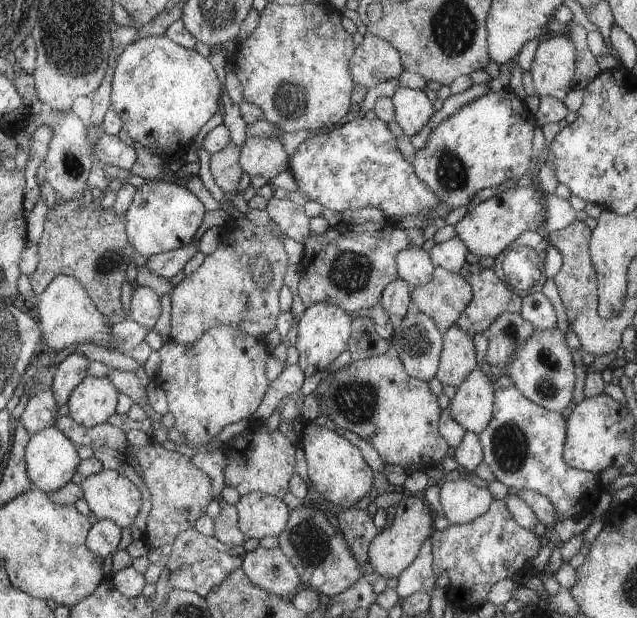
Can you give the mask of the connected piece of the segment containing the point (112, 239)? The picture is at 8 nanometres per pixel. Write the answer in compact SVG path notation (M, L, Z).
M81 196L68 201L58 199L49 209L48 216L38 242L40 261L29 277L36 296L47 290L56 276L69 275L89 288L88 295L93 296L99 311L109 317L110 325L127 318L121 306L121 286L125 282L127 266L137 252L128 237L126 214L116 214L112 208L104 209L95 203L95 199L84 204Z

